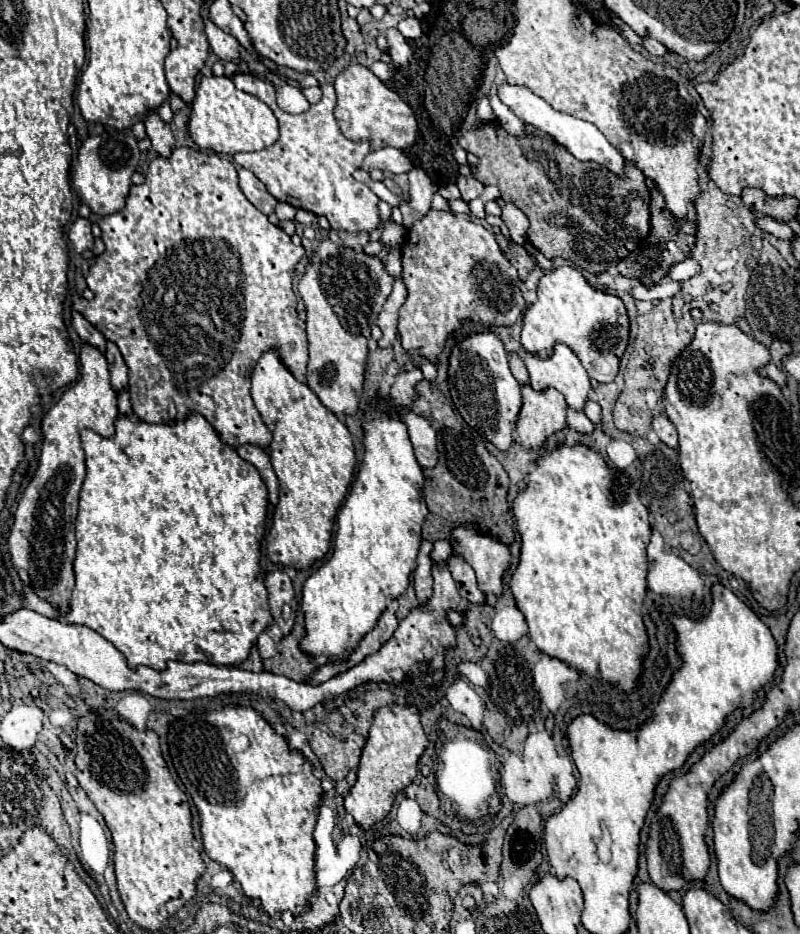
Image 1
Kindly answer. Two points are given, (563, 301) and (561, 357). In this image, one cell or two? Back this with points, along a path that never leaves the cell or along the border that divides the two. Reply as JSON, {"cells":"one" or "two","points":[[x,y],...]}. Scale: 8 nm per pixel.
{"cells":"two","points":[[523,350],[535,353],[535,356],[547,357],[551,354],[553,346],[562,342],[571,347],[572,351],[576,353],[593,382]]}

